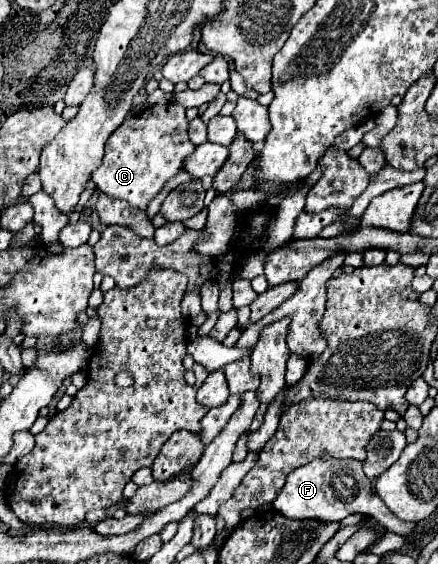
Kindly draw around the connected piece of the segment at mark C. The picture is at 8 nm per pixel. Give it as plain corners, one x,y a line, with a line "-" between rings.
175,103
153,105
153,109
145,109
139,117
127,117
125,123
109,137
103,163
91,175
93,183
109,197
129,201
129,205
145,211
161,193
165,183
183,171
185,157
195,151
185,127
185,109

